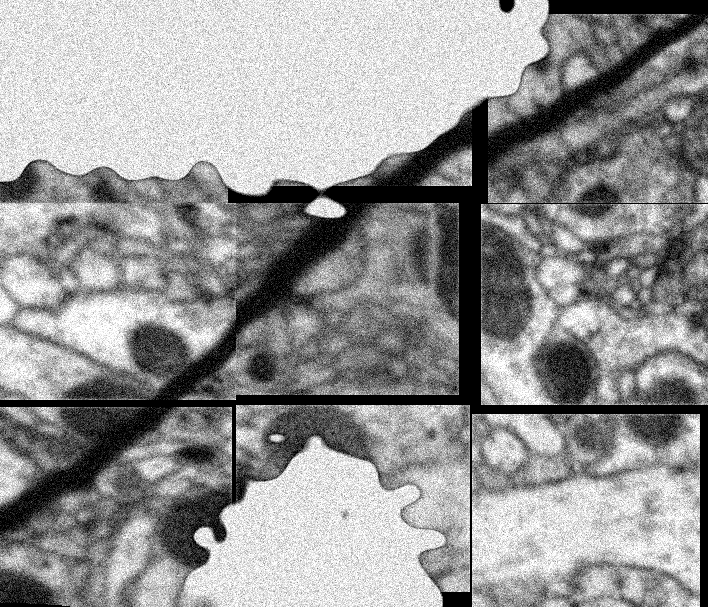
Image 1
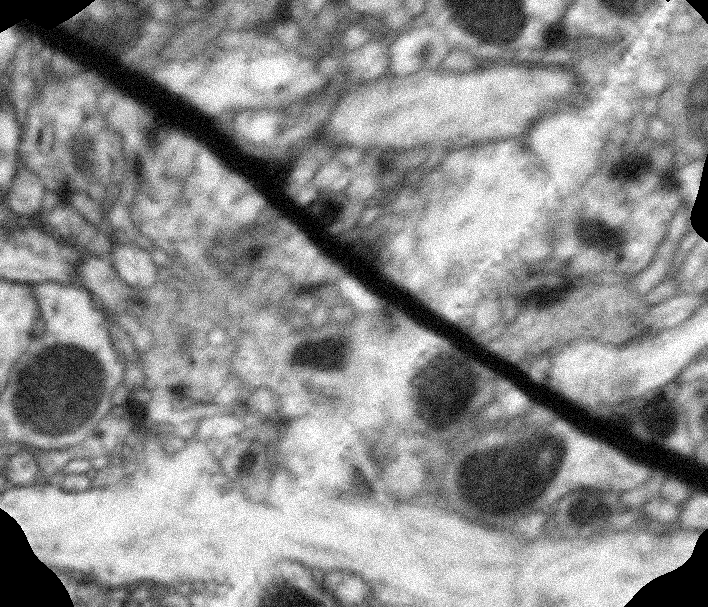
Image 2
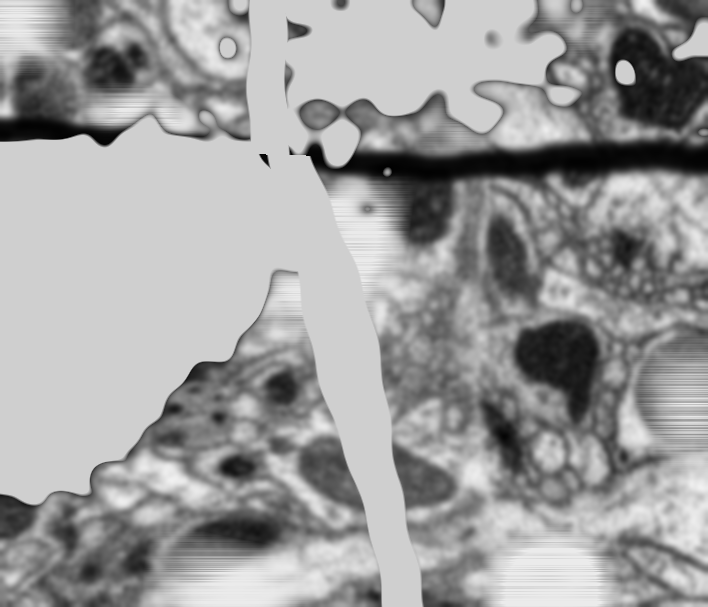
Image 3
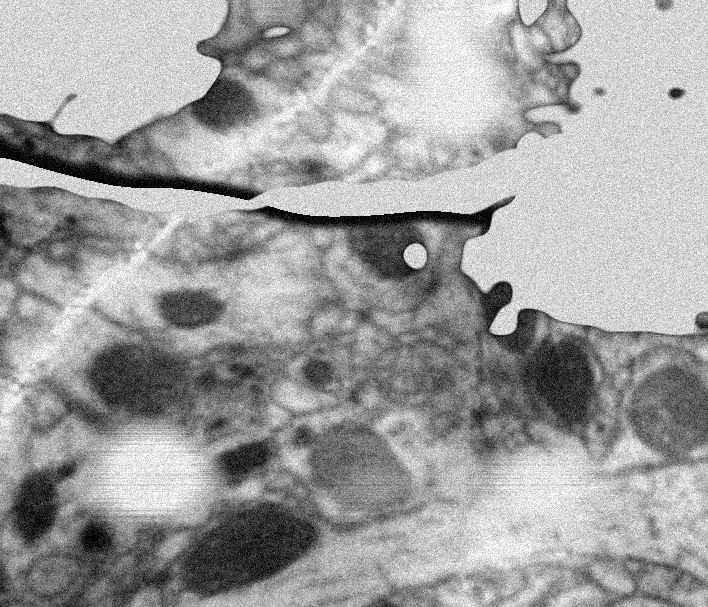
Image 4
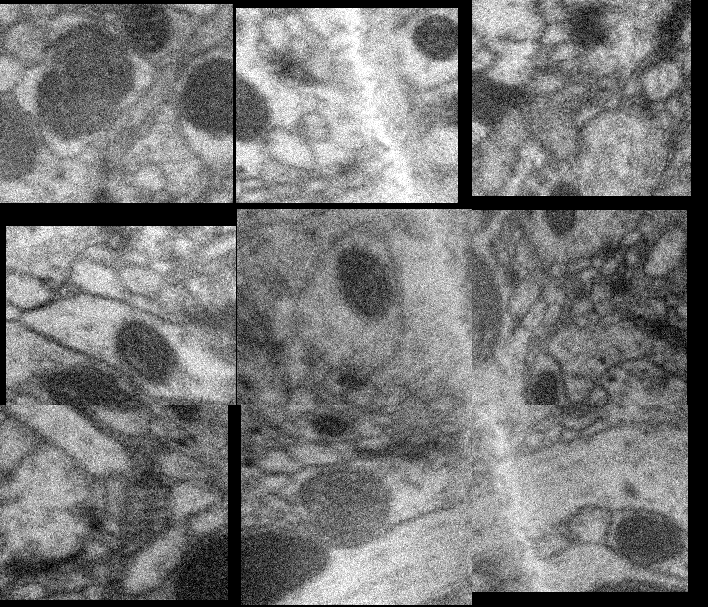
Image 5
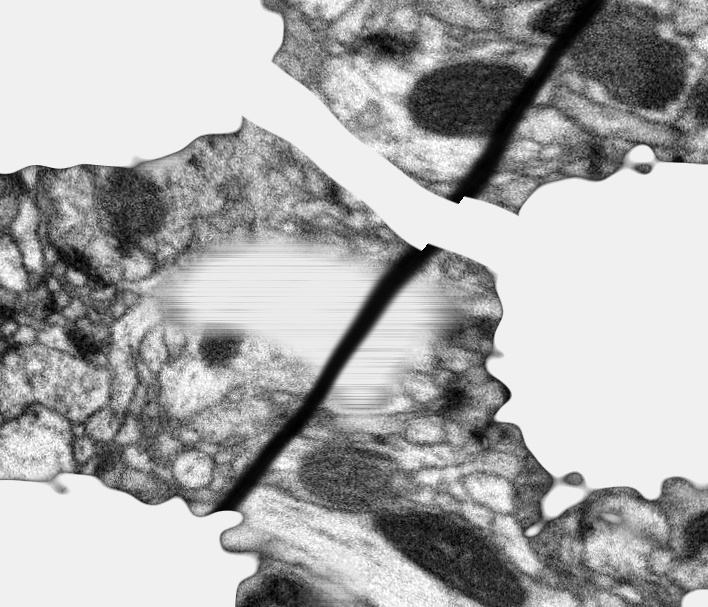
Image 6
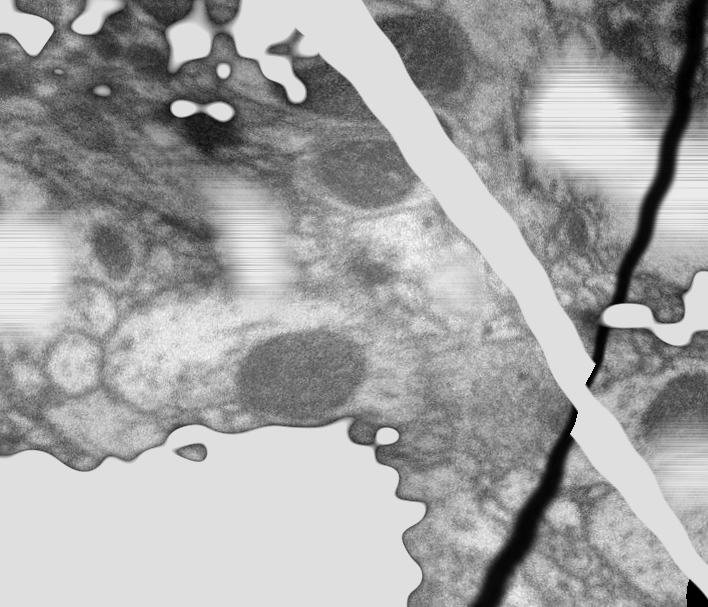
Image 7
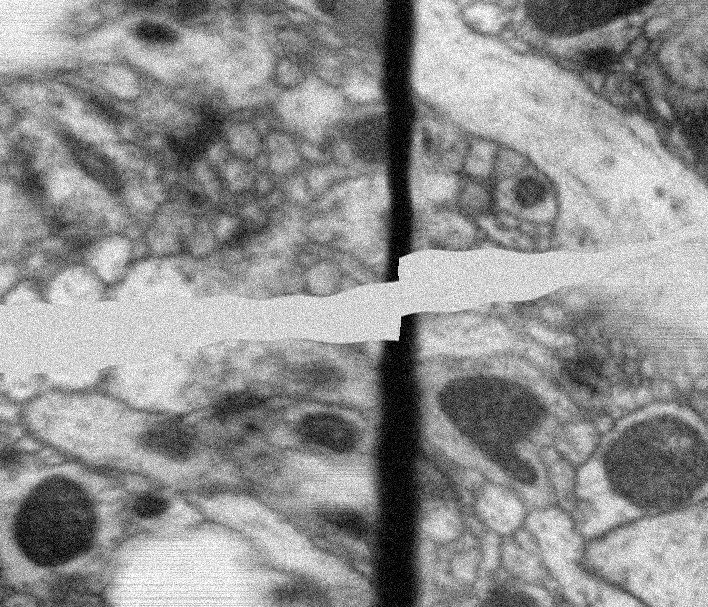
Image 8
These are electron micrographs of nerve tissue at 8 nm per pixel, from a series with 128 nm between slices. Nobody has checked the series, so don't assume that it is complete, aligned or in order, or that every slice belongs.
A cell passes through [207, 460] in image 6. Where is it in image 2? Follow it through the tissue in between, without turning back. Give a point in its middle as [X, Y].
[136, 268]

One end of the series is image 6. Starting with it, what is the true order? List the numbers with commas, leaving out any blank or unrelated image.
6, 5, 1, 4, 3, 8, 2, 7

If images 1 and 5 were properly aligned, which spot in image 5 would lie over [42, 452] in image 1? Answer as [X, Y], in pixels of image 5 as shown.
[15, 408]

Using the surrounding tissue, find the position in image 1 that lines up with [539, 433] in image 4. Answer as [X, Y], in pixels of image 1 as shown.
[513, 423]

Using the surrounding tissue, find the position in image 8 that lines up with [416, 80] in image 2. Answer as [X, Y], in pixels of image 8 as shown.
[173, 489]

